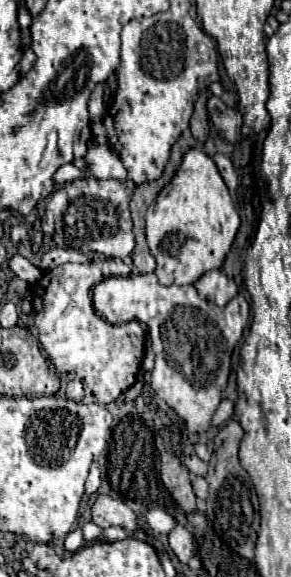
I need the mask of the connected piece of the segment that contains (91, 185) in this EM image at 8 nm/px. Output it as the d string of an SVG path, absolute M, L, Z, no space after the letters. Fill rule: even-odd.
M84 176L64 184L46 200L46 222L54 226L54 242L62 248L80 248L108 258L126 258L134 250L130 192L120 180L98 180Z

